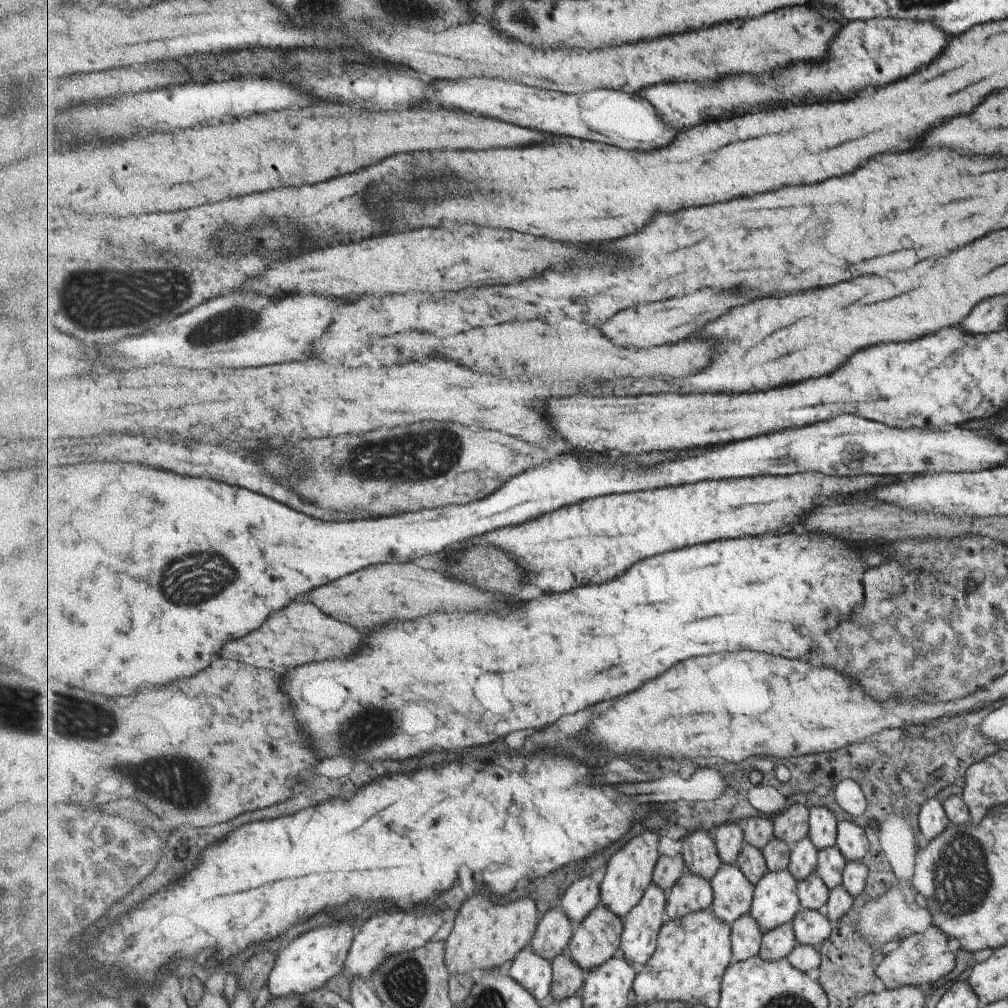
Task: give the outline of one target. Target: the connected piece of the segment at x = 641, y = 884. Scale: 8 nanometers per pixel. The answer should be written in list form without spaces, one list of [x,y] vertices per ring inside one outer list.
[[[647,830],[630,840],[607,864],[607,873],[601,883],[604,904],[620,917],[628,917],[641,904],[642,898],[655,882],[655,873],[661,858],[661,837],[656,832]]]

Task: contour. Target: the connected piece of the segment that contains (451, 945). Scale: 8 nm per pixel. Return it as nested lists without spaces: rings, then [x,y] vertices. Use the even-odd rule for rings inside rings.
[[[484,894],[474,896],[464,902],[460,913],[455,918],[453,931],[447,940],[447,964],[449,970],[458,978],[460,975],[468,976],[475,981],[482,980],[486,973],[490,973],[494,969],[507,969],[521,954],[521,951],[533,943],[539,928],[538,922],[541,922],[540,910],[538,910],[538,904],[534,902],[533,898],[524,896],[515,902],[502,904],[502,902],[490,900]]]

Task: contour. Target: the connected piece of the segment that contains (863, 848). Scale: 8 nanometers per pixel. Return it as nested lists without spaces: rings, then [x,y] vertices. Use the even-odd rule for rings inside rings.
[[[842,820],[837,822],[835,846],[841,851],[846,860],[863,860],[870,852],[872,846],[869,844],[867,835],[862,826],[856,822]]]

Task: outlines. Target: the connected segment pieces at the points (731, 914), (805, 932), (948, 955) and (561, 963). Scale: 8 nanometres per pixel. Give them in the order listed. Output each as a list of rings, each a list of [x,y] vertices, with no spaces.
[[[722,864],[718,875],[712,880],[715,891],[714,912],[721,920],[737,923],[742,916],[752,913],[757,886],[741,866]]]
[[[804,909],[793,921],[798,941],[802,945],[823,944],[830,936],[834,924],[824,915],[822,910]]]
[[[929,927],[920,933],[906,934],[900,940],[900,946],[884,955],[875,968],[879,984],[893,990],[902,986],[922,986],[924,983],[938,981],[954,968],[954,953],[948,948],[948,938],[937,928]]]
[[[567,951],[553,961],[553,974],[554,998],[567,999],[582,993],[588,970],[576,963]]]

